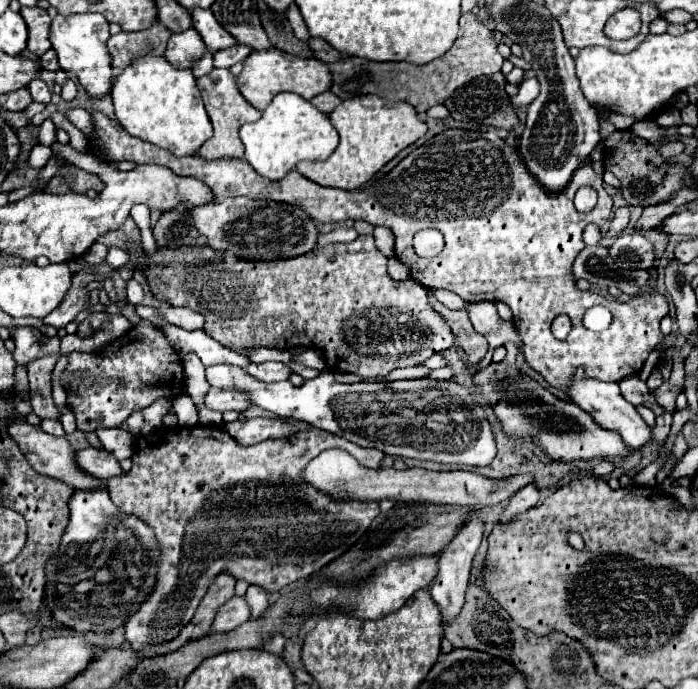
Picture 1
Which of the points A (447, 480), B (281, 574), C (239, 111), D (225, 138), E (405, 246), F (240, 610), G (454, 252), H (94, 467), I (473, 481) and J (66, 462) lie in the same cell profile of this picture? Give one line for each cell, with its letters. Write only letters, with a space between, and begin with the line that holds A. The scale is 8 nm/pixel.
A I
B
C D
E G
F
H
J

